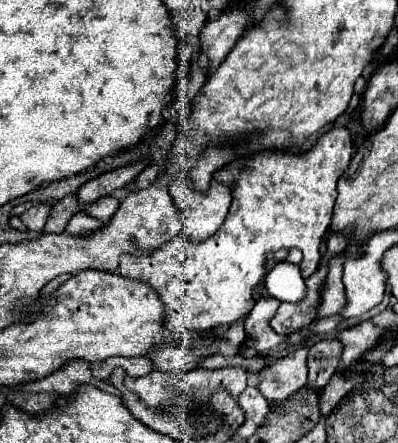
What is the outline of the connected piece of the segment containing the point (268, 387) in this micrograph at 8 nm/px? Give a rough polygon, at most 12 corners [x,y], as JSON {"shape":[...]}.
{"shape":[[309,347],[261,369],[257,389],[271,403],[307,385]]}

